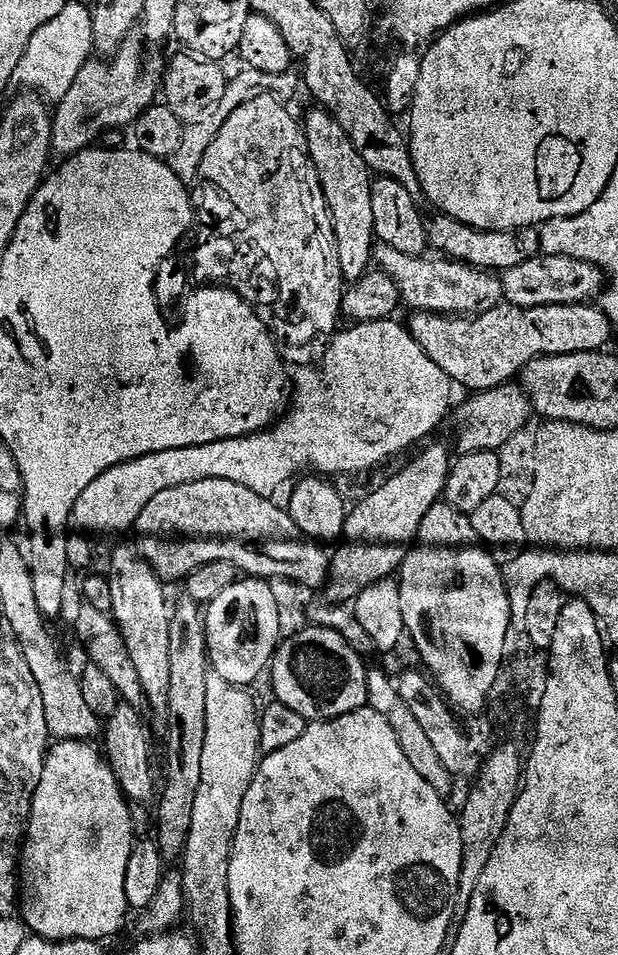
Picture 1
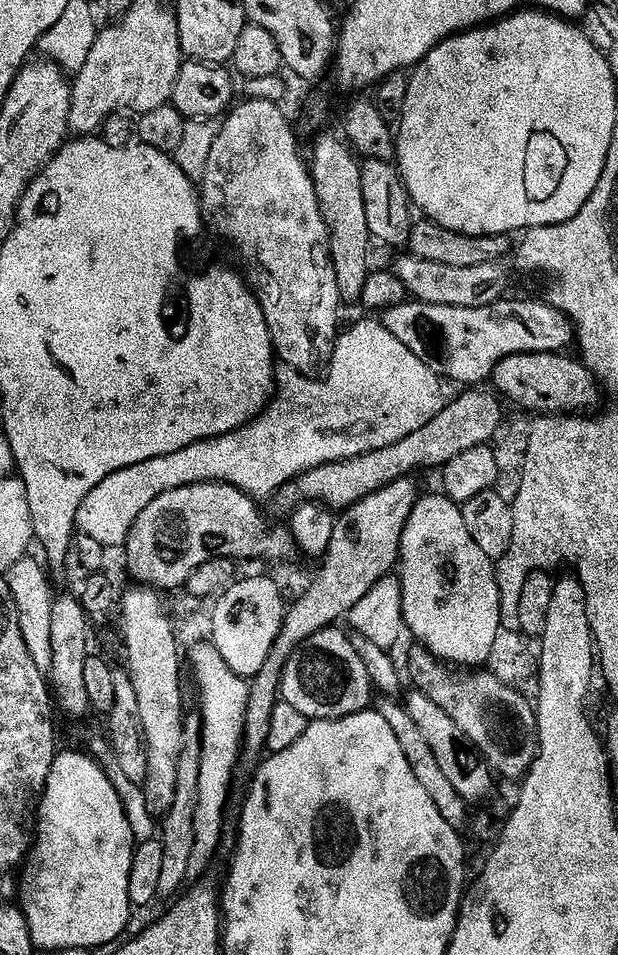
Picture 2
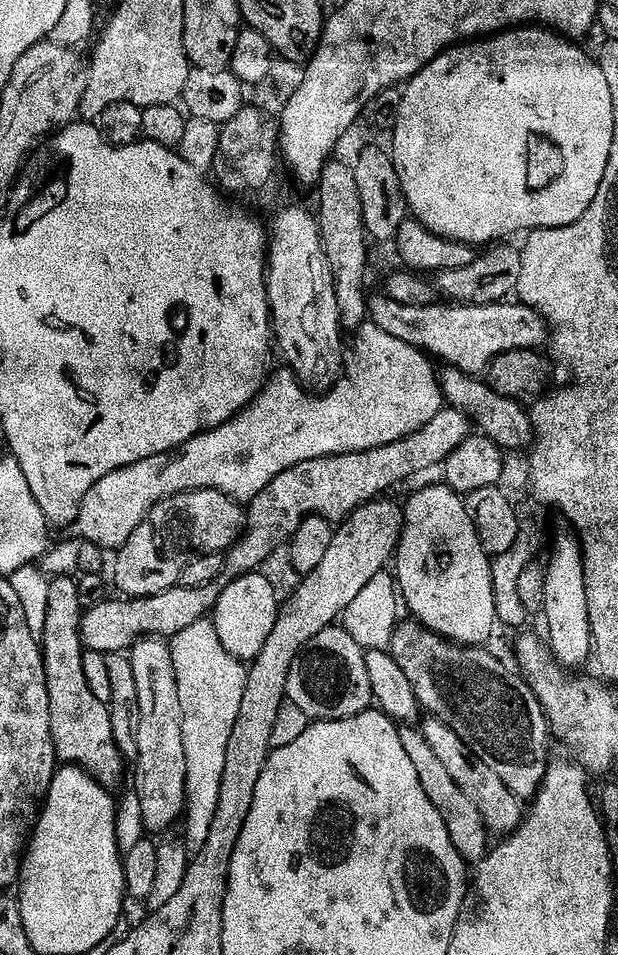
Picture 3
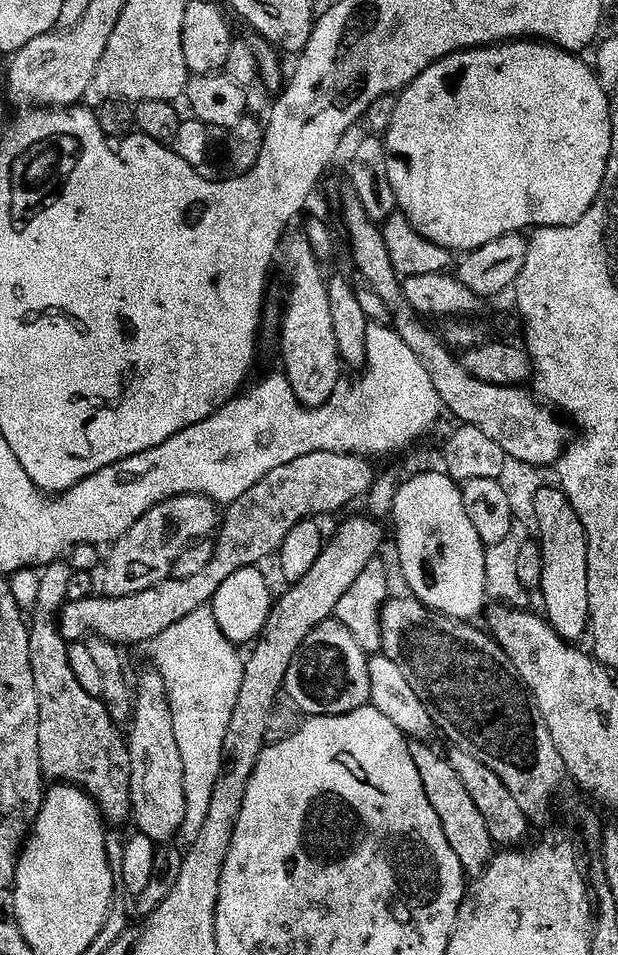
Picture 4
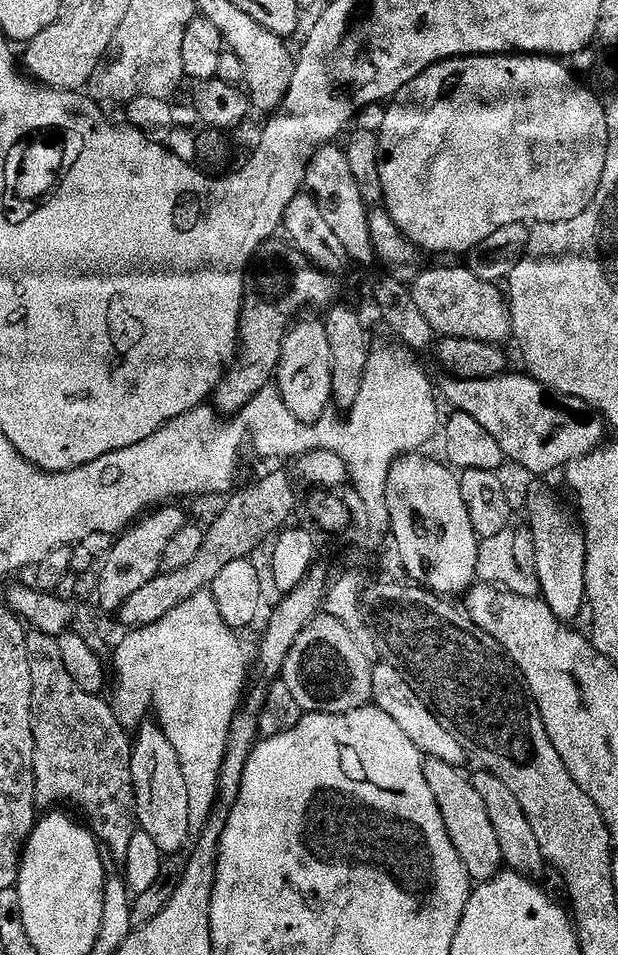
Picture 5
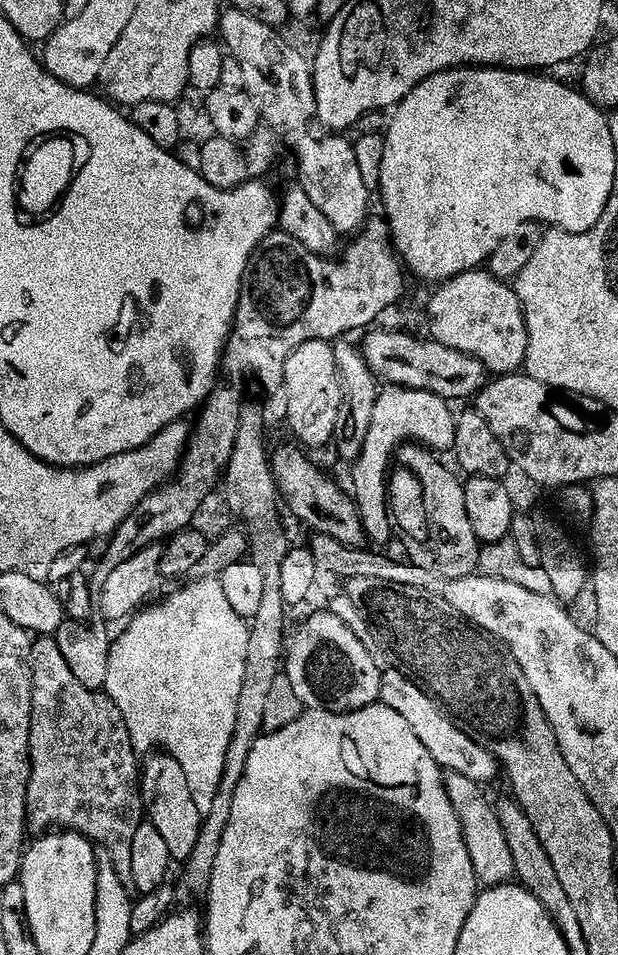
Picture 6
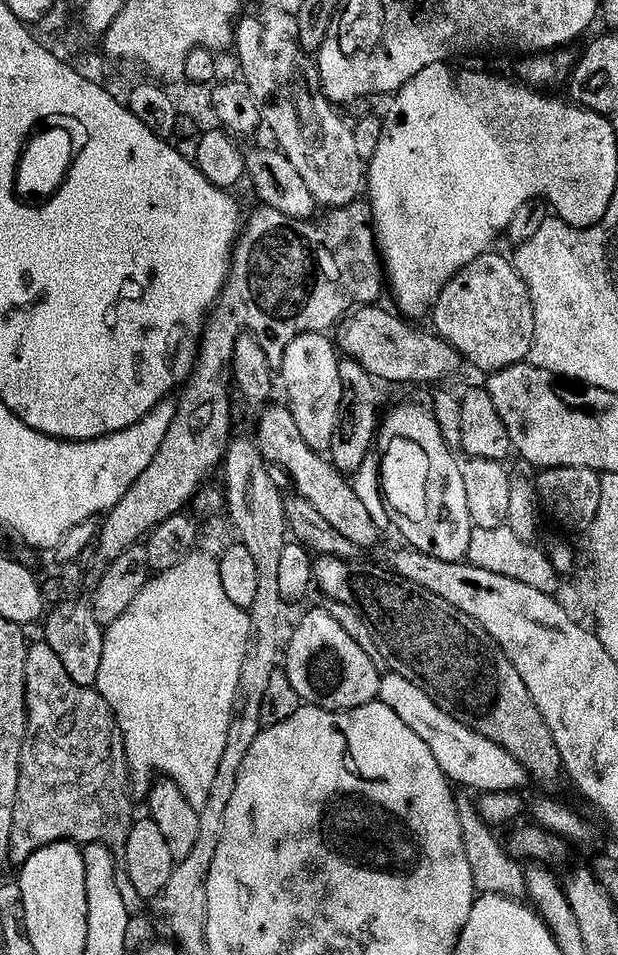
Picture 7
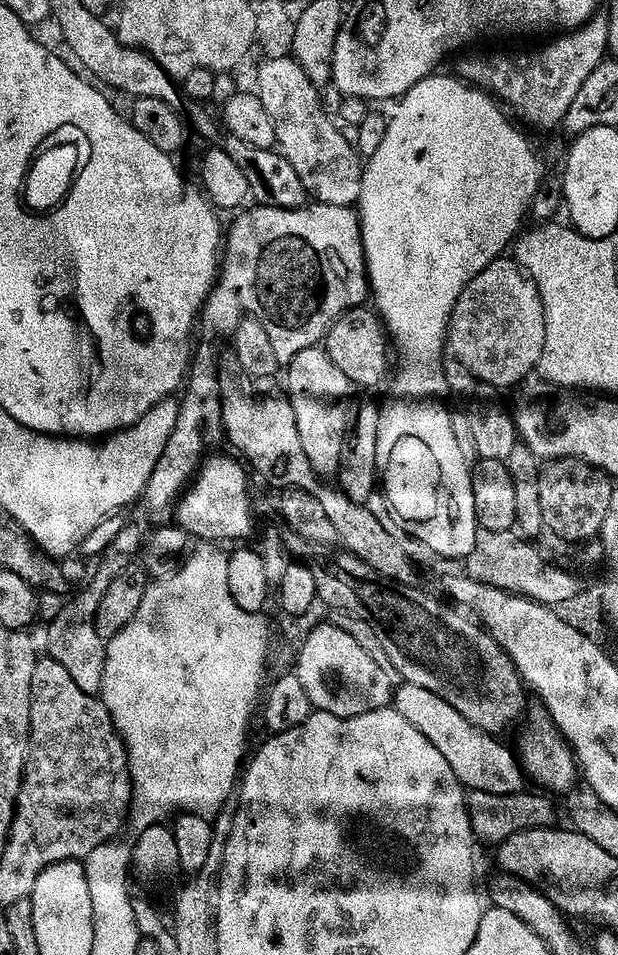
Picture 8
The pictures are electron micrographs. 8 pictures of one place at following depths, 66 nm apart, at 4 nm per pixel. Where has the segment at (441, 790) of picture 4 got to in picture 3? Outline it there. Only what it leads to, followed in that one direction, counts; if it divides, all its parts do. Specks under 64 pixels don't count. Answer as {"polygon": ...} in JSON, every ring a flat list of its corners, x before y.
{"polygon":[[401,727,400,737,406,755,410,758,410,762,414,762,414,771,418,774,418,782,422,782,422,790,426,790,430,802,434,802,434,810,442,814,442,822,446,822,446,830,450,830,450,842,454,842,458,854,469,865,479,865,490,851,490,843,488,844,490,833,482,822,482,814,478,814,474,802,470,802,470,798,466,798,466,794,462,794,462,789,455,784,454,778,450,778,442,758,435,756,433,748,427,744,423,731,419,727]]}

